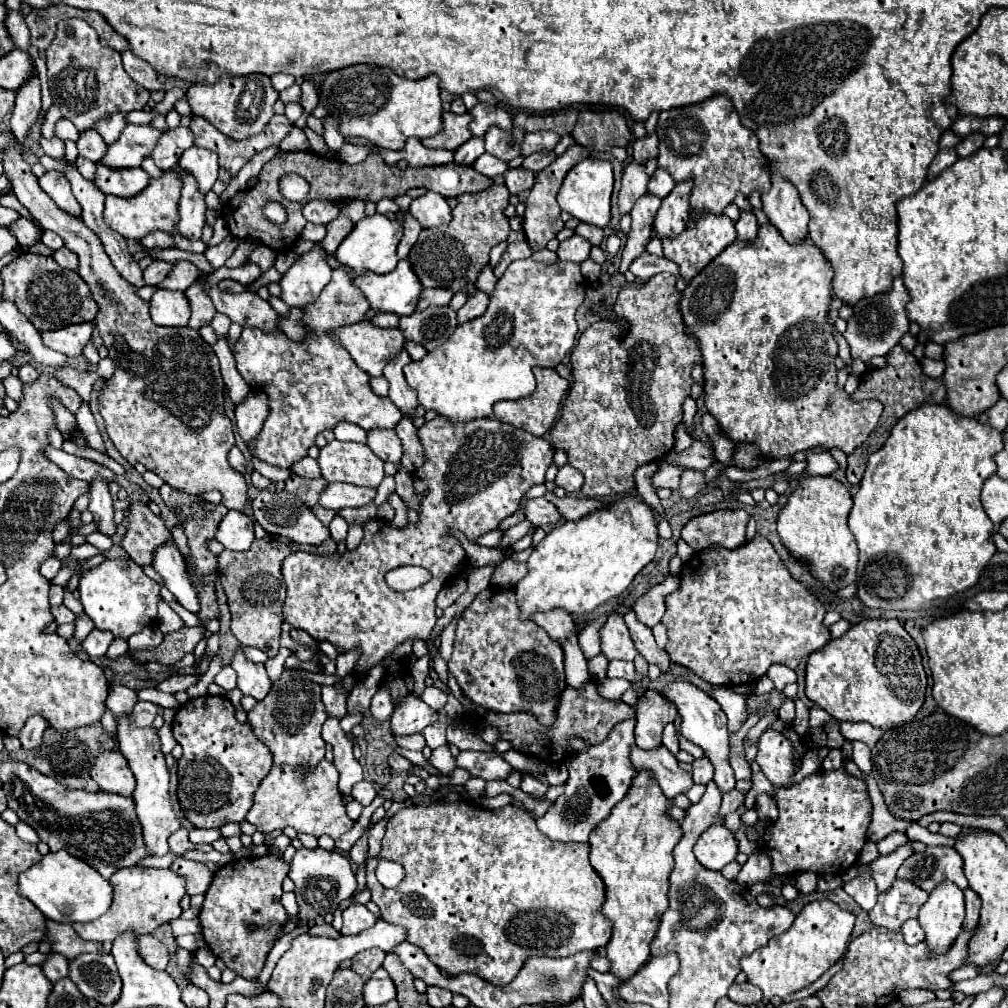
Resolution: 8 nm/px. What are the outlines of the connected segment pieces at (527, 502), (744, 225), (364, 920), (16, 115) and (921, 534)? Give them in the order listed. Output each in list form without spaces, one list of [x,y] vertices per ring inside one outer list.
[[[522,498],[520,508],[524,510],[524,516],[534,526],[542,524],[554,524],[560,520],[560,514],[554,504],[550,504],[546,498]]]
[[[740,210],[740,220],[736,222],[740,240],[754,240],[758,234],[758,222],[752,210]]]
[[[356,902],[350,908],[346,908],[342,916],[344,916],[344,926],[340,930],[342,936],[360,934],[376,924],[376,916],[364,904],[356,904]]]
[[[34,74],[16,92],[16,104],[10,118],[10,130],[20,144],[28,140],[38,114],[40,114],[40,80],[38,74]]]
[[[922,404],[916,412],[898,420],[898,424],[890,432],[890,438],[884,442],[884,446],[868,458],[866,472],[860,482],[860,490],[854,496],[854,506],[848,516],[848,528],[852,530],[852,534],[858,542],[858,552],[860,552],[856,586],[858,586],[858,596],[862,600],[862,604],[866,604],[868,608],[880,608],[880,610],[920,610],[930,600],[948,598],[948,596],[962,592],[978,582],[980,570],[988,564],[988,560],[996,552],[996,546],[992,542],[994,524],[986,516],[986,512],[980,504],[980,490],[982,490],[984,482],[996,472],[996,462],[992,456],[1000,450],[1002,450],[1002,434],[1000,432],[988,428],[986,424],[980,424],[978,418],[966,418],[966,416],[954,414],[954,410],[948,408],[948,404]]]

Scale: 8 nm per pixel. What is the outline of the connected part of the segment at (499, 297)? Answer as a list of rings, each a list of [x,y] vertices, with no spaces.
[[[516,260],[508,266],[504,276],[496,282],[490,294],[488,308],[482,316],[464,322],[456,332],[436,350],[428,352],[422,360],[404,366],[404,376],[408,384],[418,392],[418,402],[426,410],[438,410],[452,422],[468,422],[476,418],[488,418],[492,406],[500,400],[518,400],[530,396],[536,388],[532,366],[556,368],[562,358],[572,350],[576,340],[576,310],[584,302],[586,280],[580,272],[580,264],[556,260],[554,264]]]

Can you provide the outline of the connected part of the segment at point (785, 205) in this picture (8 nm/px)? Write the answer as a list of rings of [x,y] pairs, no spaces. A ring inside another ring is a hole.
[[[766,158],[764,164],[770,170],[772,186],[768,192],[762,192],[762,210],[770,222],[780,230],[780,234],[790,242],[798,244],[808,236],[808,212],[798,198],[796,188],[784,178],[772,172],[772,160]]]

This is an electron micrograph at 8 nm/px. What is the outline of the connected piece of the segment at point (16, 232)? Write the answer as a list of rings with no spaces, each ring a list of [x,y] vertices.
[[[20,218],[16,220],[16,224],[8,226],[8,230],[12,232],[12,236],[16,236],[18,244],[22,248],[30,248],[36,244],[36,238],[38,238],[38,228],[32,220],[26,220],[26,218]]]

